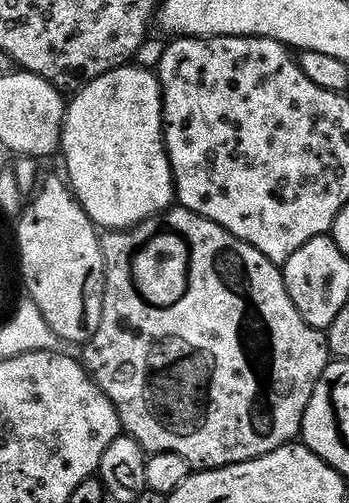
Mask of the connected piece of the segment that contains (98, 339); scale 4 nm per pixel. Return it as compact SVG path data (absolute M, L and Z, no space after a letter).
M173 205L132 227L105 230L101 234L100 244L104 258L102 318L98 321L98 329L94 329L92 336L82 345L82 362L98 389L102 389L102 393L106 393L106 397L110 397L115 405L123 434L134 437L134 441L138 441L145 452L178 453L178 457L186 457L192 469L250 461L293 442L299 436L302 417L306 413L306 401L310 401L310 393L322 369L330 362L328 336L321 328L311 327L300 316L298 309L294 309L294 301L290 301L290 293L286 293L284 272L277 264L258 253L254 245L222 229L222 225L179 205Z

